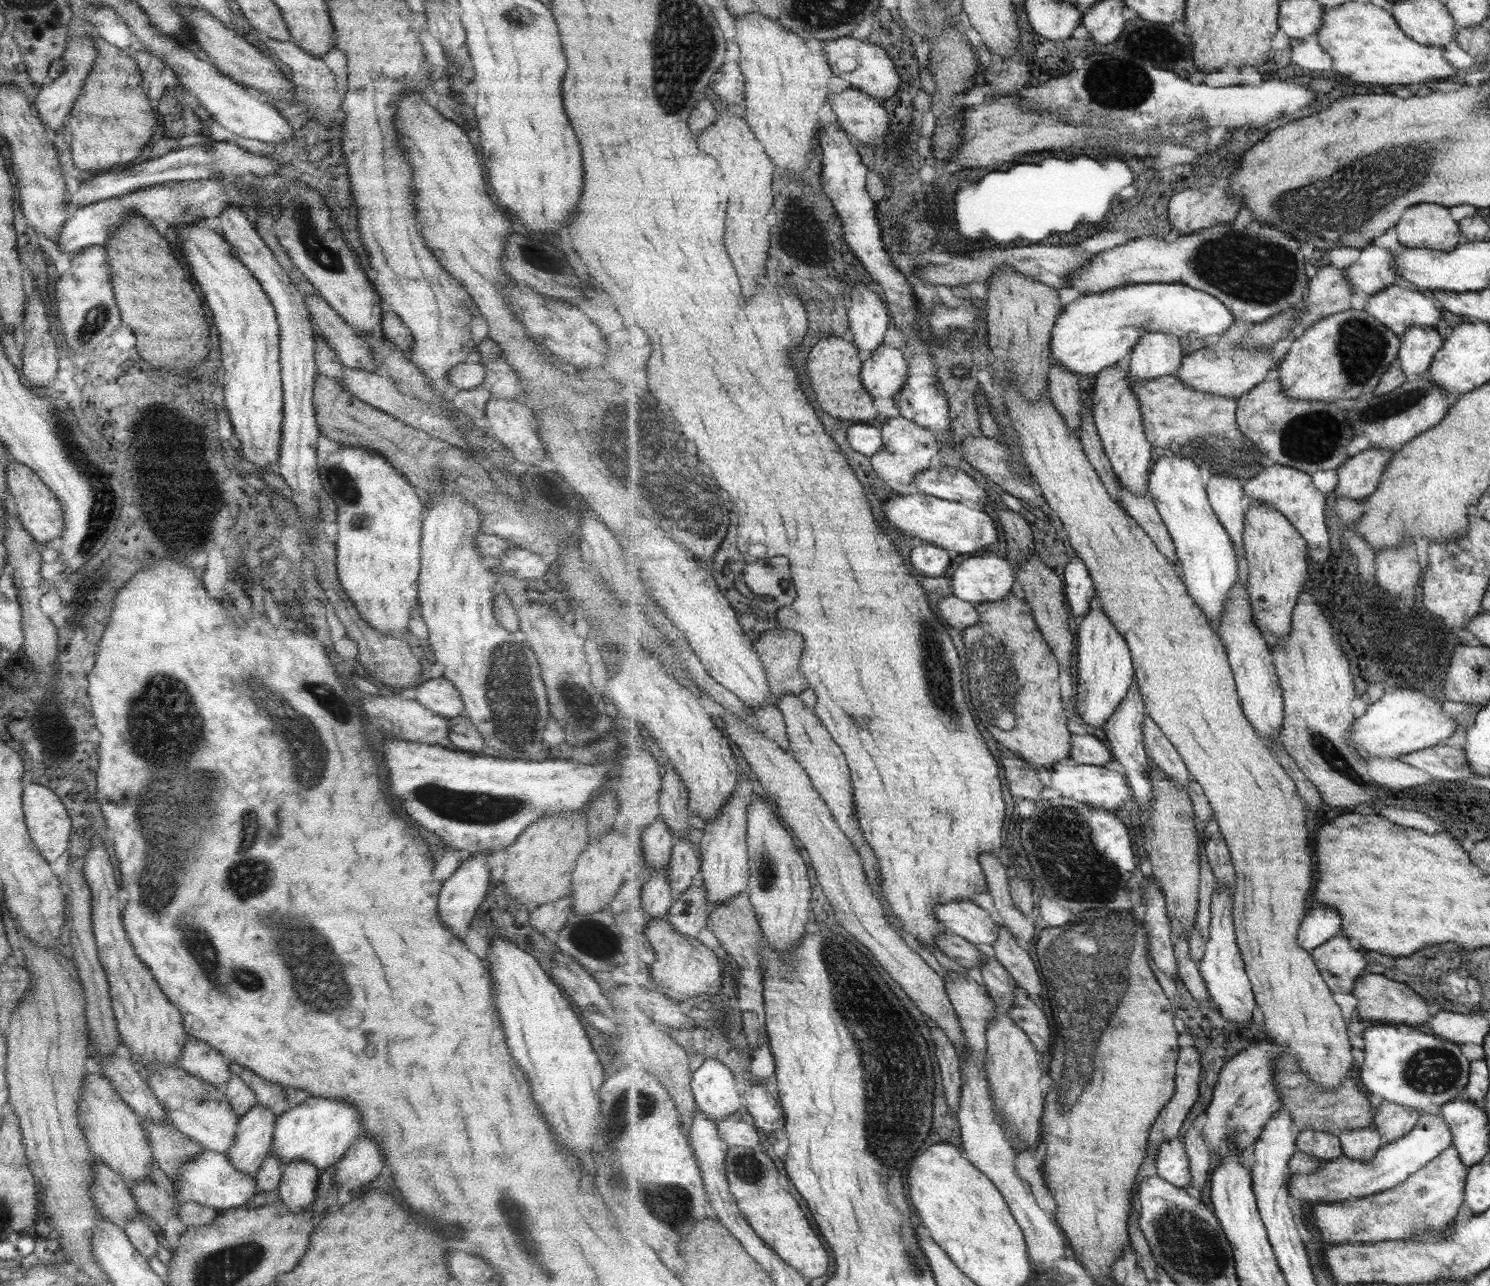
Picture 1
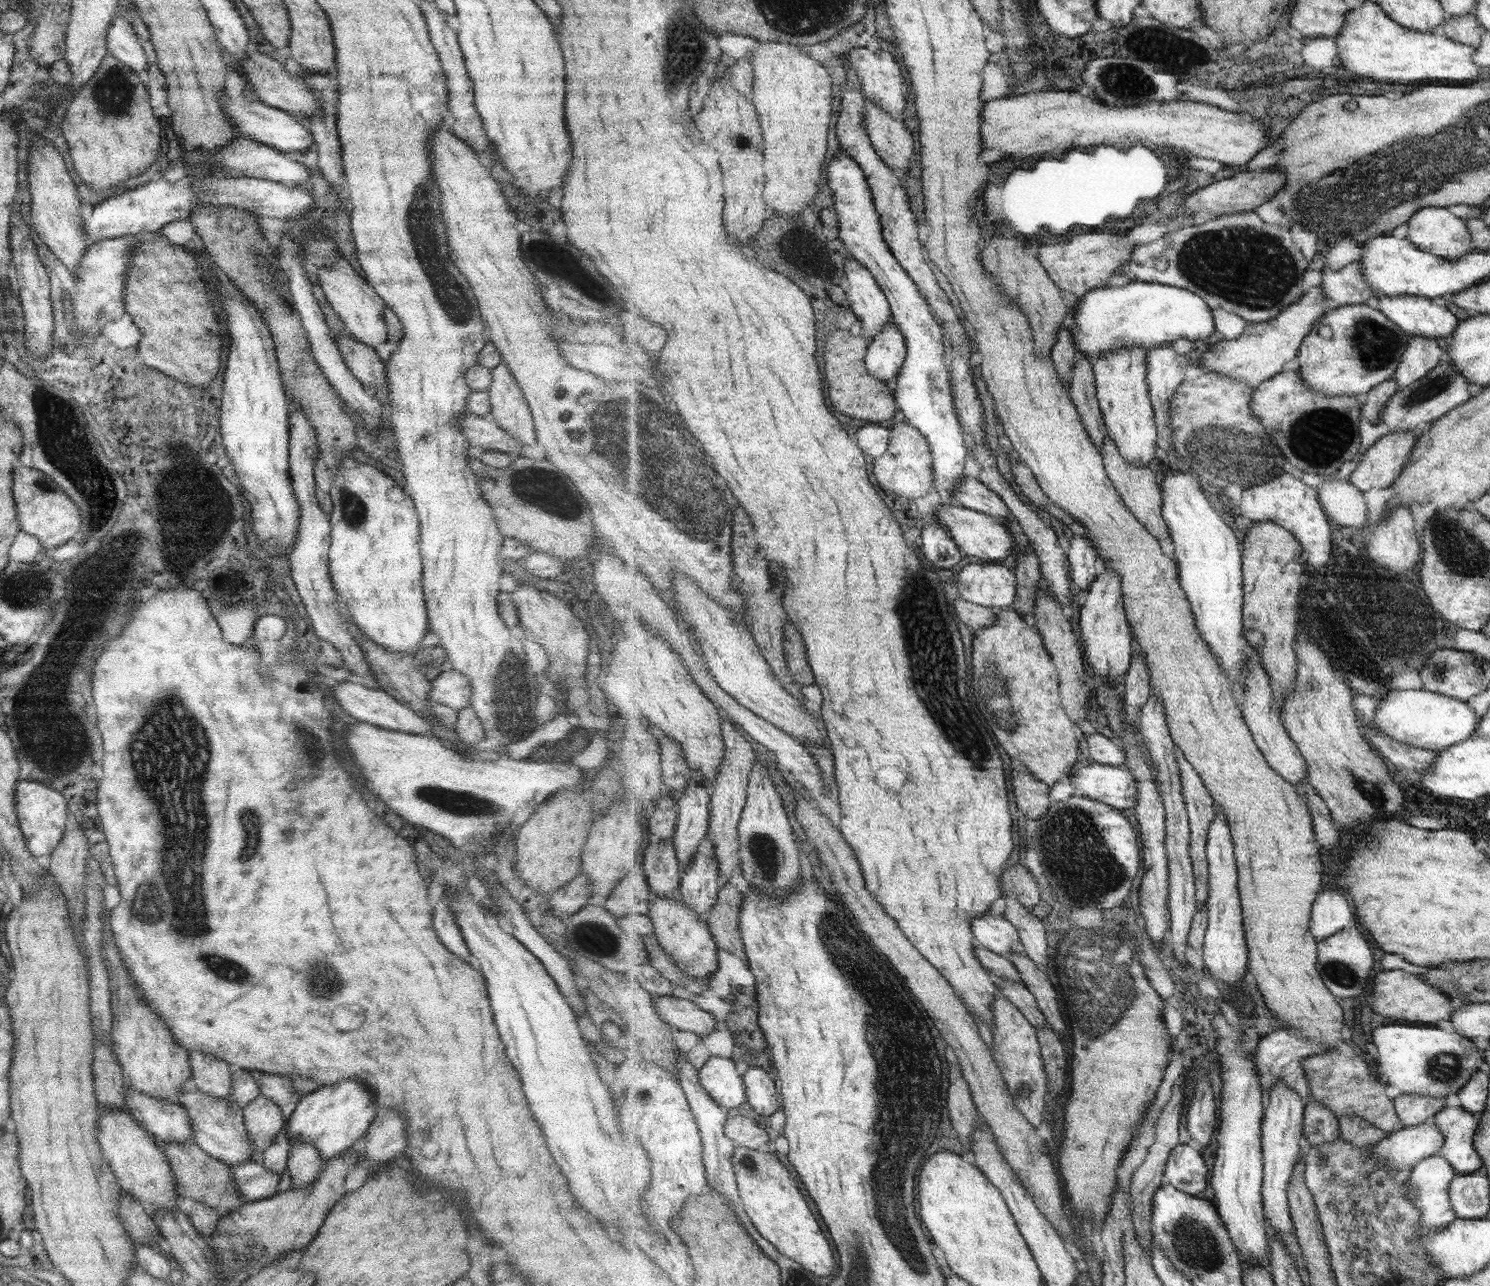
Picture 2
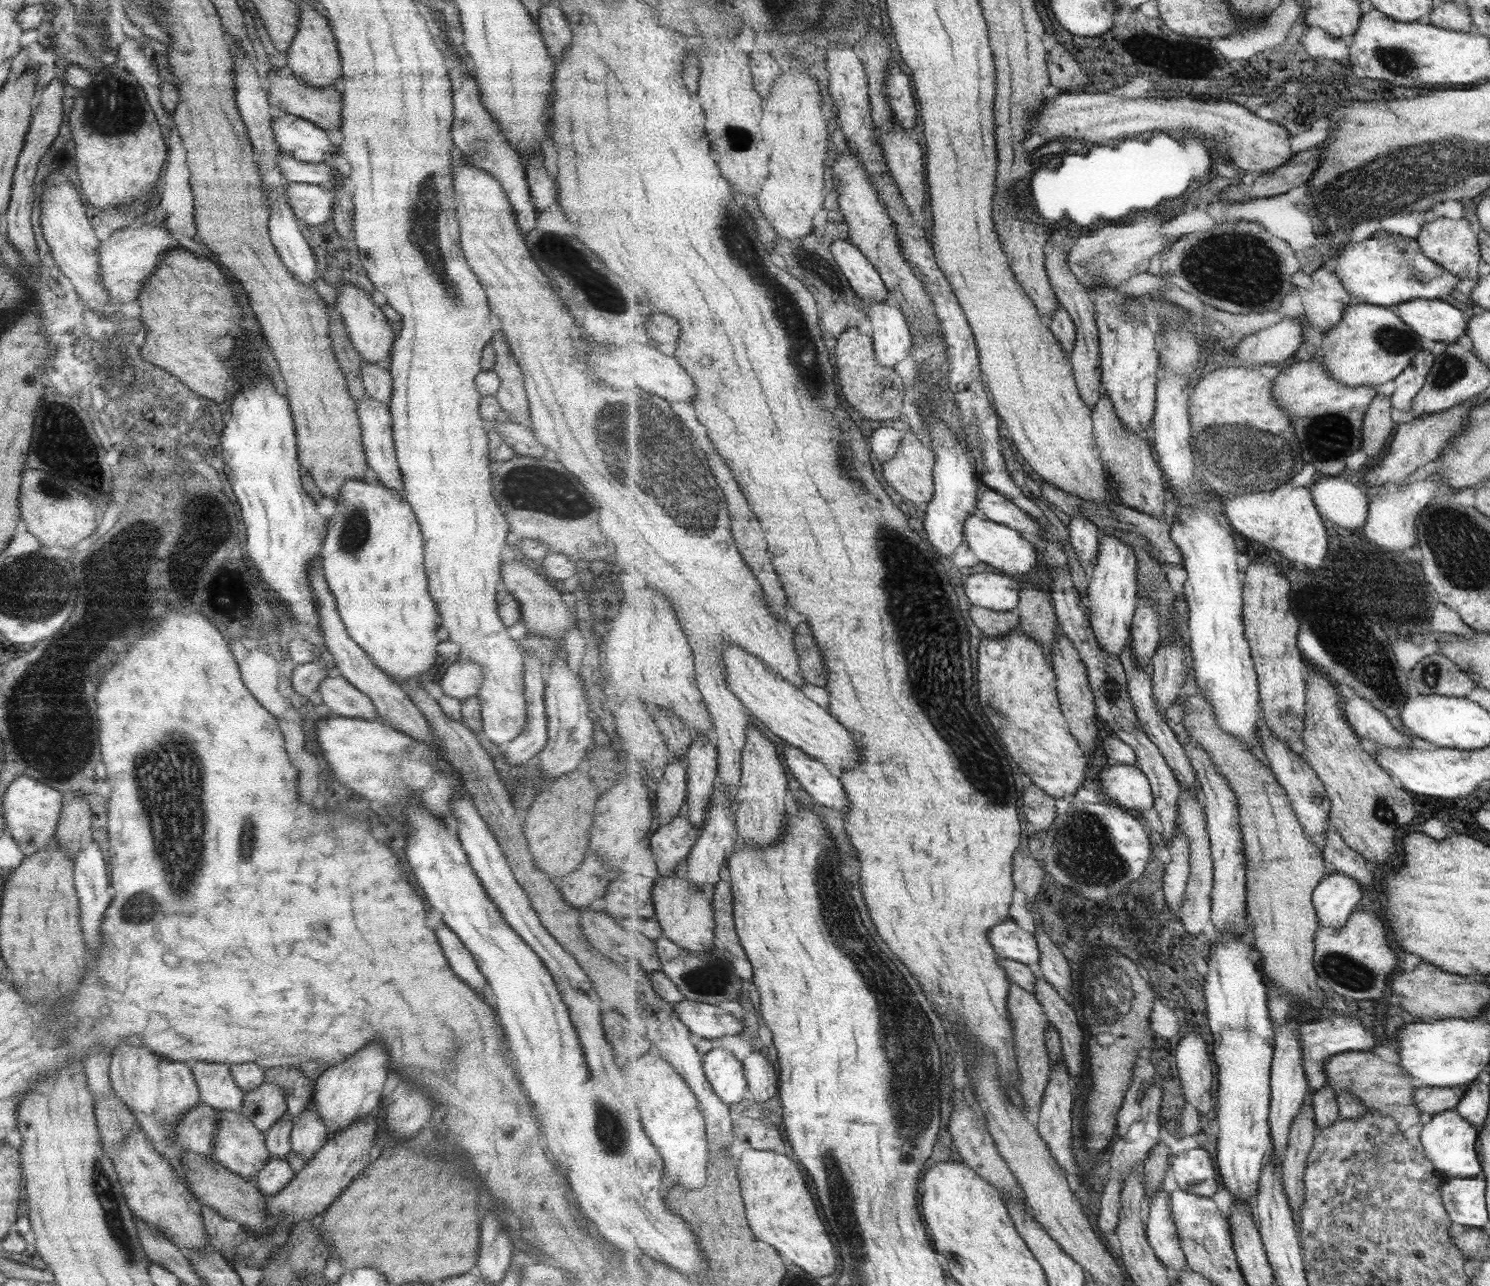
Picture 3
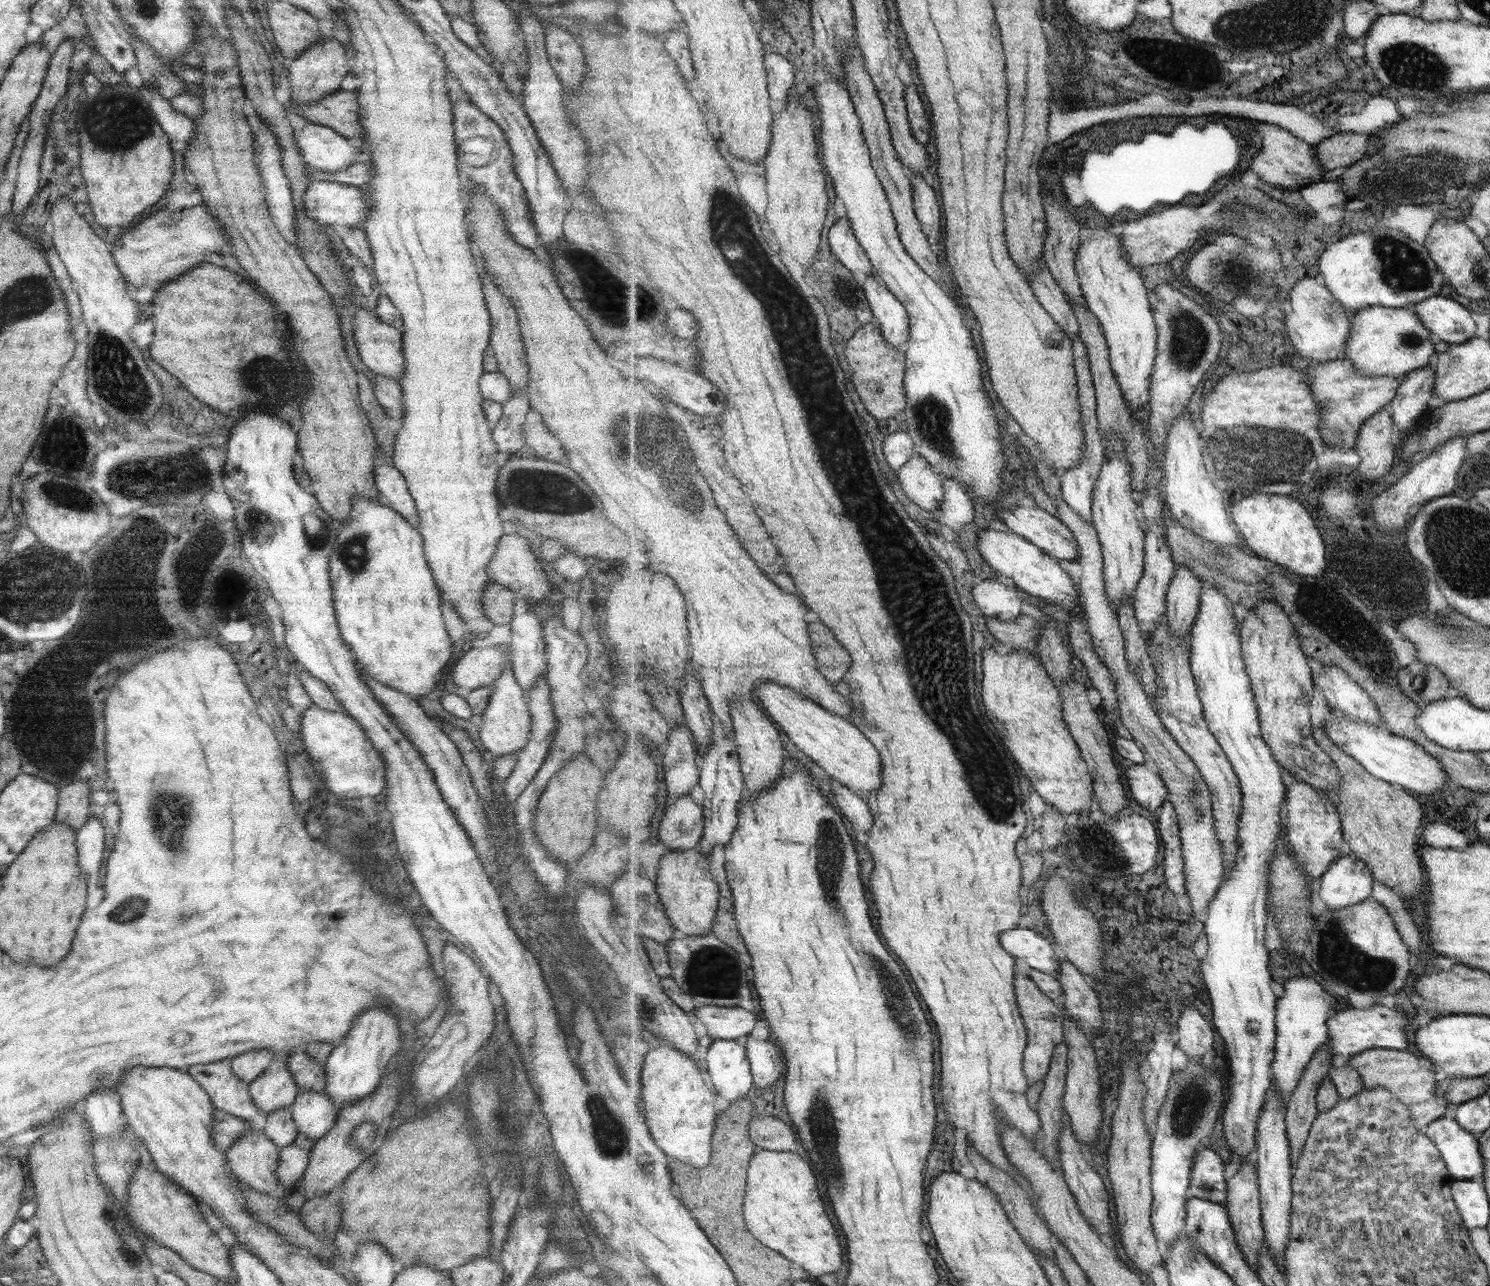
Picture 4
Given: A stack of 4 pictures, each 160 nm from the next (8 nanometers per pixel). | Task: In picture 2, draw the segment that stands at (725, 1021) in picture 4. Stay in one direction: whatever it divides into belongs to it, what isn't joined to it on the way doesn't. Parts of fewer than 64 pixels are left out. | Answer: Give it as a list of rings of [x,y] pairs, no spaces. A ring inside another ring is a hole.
[[[655,996],[654,1006],[663,1022],[679,1029],[695,1033],[700,1037],[719,1030],[715,1016],[698,1008],[691,1000],[669,996]]]

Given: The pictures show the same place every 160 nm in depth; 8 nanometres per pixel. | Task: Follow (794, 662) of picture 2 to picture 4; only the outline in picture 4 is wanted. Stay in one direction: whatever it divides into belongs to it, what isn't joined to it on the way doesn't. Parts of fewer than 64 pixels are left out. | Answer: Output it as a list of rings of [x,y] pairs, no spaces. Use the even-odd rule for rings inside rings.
[[[820,621],[809,624],[809,632],[817,668],[829,682],[842,681],[853,664],[851,653],[835,638],[829,626]]]

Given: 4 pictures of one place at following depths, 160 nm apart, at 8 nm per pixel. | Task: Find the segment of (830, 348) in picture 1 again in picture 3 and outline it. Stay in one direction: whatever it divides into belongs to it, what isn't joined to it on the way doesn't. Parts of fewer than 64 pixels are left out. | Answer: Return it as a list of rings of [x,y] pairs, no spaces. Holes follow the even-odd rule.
[[[858,328],[849,329],[837,340],[835,360],[841,394],[859,416],[865,416],[869,420],[897,420],[901,417],[899,410],[905,400],[903,378],[893,368],[883,366],[876,359],[874,337],[863,334]],[[889,416],[897,416],[897,418],[889,418]]]

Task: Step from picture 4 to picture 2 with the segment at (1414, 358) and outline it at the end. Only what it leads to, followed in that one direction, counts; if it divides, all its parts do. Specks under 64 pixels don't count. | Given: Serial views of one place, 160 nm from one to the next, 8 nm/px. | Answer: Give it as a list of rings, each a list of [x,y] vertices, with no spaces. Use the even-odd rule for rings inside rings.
[[[1365,304],[1333,306],[1319,322],[1316,322],[1313,332],[1305,337],[1298,352],[1297,360],[1300,362],[1298,371],[1301,378],[1304,378],[1306,386],[1325,396],[1357,396],[1369,393],[1382,382],[1395,378],[1397,367],[1408,349],[1411,338],[1413,335],[1401,330],[1390,318],[1371,306]]]

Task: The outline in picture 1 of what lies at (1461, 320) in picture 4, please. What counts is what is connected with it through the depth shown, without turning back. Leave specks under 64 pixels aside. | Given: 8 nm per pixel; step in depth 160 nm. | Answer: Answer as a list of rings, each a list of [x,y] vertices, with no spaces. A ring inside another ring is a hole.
[[[1397,285],[1369,295],[1364,310],[1399,336],[1412,326],[1435,329],[1442,318],[1431,298]]]

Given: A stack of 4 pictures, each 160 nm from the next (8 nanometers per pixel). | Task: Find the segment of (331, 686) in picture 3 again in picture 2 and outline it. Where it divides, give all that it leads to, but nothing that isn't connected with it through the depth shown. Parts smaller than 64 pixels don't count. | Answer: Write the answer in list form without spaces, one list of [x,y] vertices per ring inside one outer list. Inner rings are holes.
[[[345,681],[331,687],[331,691],[340,708],[343,708],[347,712],[347,716],[355,718],[357,722],[365,722],[365,724],[381,727],[383,730],[392,730],[393,732],[432,736],[432,724],[427,719],[420,717],[415,711],[396,701],[379,688],[370,689],[358,683]]]

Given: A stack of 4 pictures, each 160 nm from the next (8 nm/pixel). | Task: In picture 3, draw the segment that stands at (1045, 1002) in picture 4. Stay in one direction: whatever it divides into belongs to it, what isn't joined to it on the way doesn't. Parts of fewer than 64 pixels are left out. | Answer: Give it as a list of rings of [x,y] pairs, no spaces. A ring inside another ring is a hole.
[[[1012,983],[1010,990],[1008,1011],[1011,1015],[1011,1023],[1013,1023],[1017,1062],[1020,1068],[1020,1084],[1017,1086],[1017,1091],[1026,1105],[1025,1110],[1039,1113],[1053,1067],[1052,1058],[1045,1042],[1045,1032],[1049,1026],[1053,1025],[1034,992],[1029,992],[1015,983]]]

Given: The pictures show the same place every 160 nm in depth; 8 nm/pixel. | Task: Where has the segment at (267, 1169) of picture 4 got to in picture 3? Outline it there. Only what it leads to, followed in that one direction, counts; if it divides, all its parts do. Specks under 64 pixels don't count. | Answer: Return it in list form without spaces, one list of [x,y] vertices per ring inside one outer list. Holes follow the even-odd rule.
[[[230,1110],[216,1111],[216,1125],[211,1139],[210,1156],[225,1170],[249,1180],[269,1159],[264,1143],[264,1133],[240,1112]]]

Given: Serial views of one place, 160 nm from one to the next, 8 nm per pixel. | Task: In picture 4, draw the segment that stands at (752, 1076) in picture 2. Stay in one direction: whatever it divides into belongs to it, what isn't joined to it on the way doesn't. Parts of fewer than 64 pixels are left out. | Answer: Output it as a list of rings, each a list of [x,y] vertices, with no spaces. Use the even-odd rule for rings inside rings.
[[[749,1036],[746,1049],[752,1066],[754,1085],[758,1089],[773,1088],[773,1084],[783,1076],[786,1066],[777,1042],[771,1042],[769,1039],[757,1040]]]

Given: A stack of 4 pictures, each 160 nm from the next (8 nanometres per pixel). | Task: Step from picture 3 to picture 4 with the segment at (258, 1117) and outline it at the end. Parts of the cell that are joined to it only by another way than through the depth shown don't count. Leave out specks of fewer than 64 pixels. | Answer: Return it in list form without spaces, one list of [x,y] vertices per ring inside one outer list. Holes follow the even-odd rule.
[[[275,1056],[270,1065],[248,1084],[249,1097],[259,1112],[259,1119],[274,1110],[289,1107],[298,1094],[292,1074],[285,1068],[287,1057]]]

